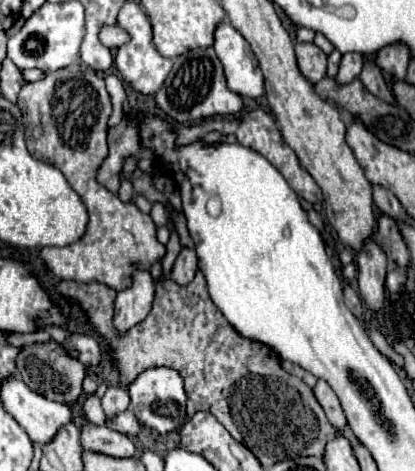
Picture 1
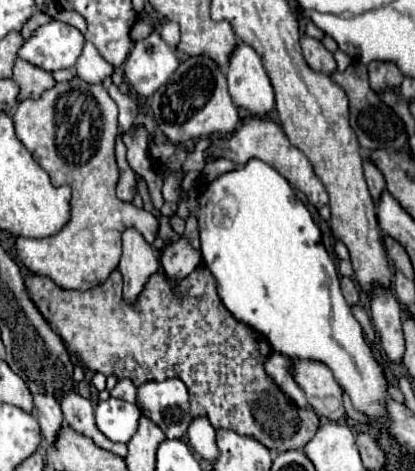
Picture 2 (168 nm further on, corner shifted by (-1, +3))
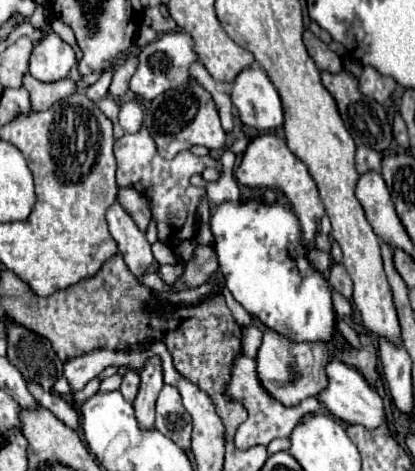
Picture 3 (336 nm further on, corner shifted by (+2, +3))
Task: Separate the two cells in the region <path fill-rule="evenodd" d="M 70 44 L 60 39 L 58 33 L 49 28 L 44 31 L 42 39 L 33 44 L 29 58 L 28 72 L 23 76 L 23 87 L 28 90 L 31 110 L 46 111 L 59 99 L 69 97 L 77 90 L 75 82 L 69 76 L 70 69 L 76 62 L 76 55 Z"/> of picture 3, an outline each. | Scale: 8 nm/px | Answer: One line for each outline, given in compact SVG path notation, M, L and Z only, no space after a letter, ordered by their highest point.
M48 28L42 39L33 44L28 72L40 82L59 82L59 79L68 78L76 62L74 52L70 44Z
M27 72L23 76L23 87L28 90L31 110L46 111L59 99L69 97L77 90L75 82L68 78L59 79L59 82L40 82Z

